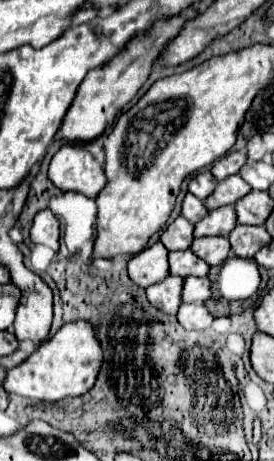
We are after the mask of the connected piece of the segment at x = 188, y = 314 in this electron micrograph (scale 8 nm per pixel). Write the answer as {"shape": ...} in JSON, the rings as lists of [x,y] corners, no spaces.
{"shape":[[[180,304],[178,310],[178,322],[186,328],[186,330],[204,330],[212,324],[212,316],[206,310],[204,304]]]}

